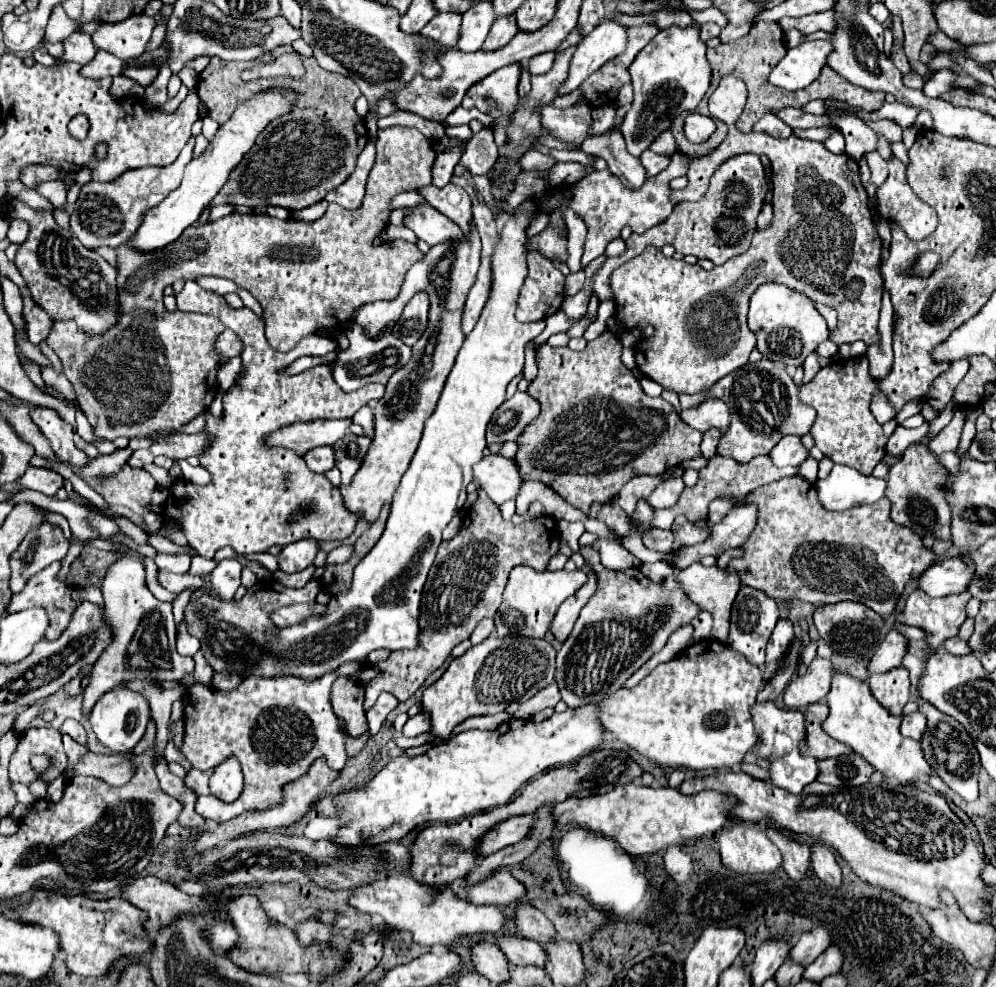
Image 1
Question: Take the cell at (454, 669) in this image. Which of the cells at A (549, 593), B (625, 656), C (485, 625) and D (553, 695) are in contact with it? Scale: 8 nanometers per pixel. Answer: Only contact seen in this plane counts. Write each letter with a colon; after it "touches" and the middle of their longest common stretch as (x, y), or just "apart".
A: touches (517, 635)
B: touches (555, 664)
C: touches (483, 640)
D: touches (536, 693)

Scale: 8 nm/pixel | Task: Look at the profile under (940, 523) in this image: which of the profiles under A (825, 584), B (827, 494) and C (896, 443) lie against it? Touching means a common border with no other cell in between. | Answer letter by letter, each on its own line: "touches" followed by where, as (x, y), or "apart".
A: touches (900, 523)
B: touches (886, 488)
C: touches (909, 445)

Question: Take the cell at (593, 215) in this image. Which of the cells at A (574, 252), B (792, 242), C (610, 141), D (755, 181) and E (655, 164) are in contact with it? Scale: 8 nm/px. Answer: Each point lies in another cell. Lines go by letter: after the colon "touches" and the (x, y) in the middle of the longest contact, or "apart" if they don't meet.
A: touches (585, 234)
B: touches (689, 165)
C: touches (623, 183)
D: touches (656, 223)
E: touches (662, 169)

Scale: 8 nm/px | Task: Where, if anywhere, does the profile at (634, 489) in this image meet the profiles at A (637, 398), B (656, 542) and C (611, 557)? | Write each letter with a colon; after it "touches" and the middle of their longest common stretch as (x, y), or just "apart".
A: touches (645, 474)
B: apart
C: apart

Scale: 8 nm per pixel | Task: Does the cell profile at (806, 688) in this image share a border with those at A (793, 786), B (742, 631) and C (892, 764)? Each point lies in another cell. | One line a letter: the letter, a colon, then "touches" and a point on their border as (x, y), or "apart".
A: touches (796, 708)
B: apart
C: touches (830, 686)

